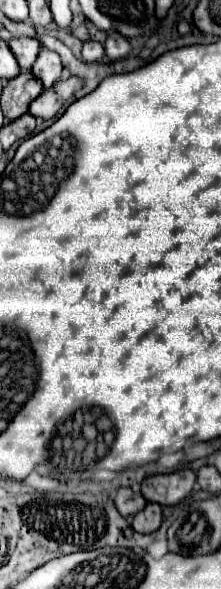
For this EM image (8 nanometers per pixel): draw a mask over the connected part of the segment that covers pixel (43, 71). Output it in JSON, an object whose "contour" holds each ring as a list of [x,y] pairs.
{"contour":[[[42,50],[40,56],[36,58],[34,66],[32,66],[32,74],[42,80],[44,84],[44,90],[52,88],[52,84],[56,80],[60,80],[62,76],[62,62],[60,62],[60,56],[56,52],[50,52],[50,50]]]}

